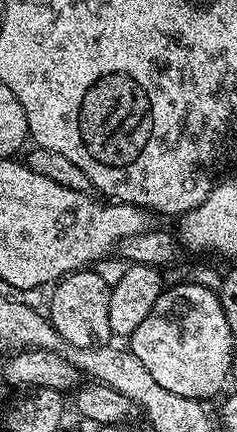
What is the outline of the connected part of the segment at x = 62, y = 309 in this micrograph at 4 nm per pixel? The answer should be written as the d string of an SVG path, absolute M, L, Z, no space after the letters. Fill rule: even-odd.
M97 269L72 271L52 288L47 318L53 328L64 337L66 344L81 349L108 347L114 338L111 329L110 280L105 280Z

